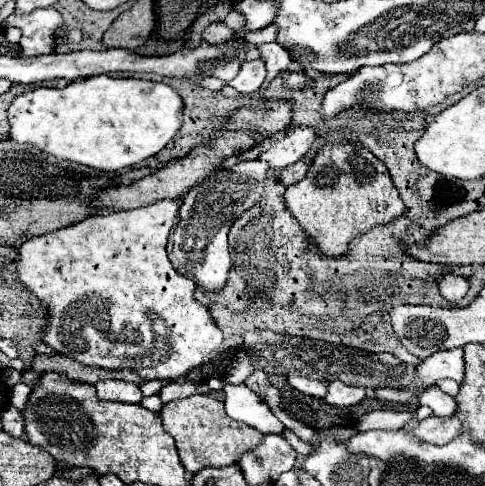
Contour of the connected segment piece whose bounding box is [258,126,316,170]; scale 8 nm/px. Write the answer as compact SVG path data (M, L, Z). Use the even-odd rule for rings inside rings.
M298 126L286 130L284 136L274 140L264 152L260 152L258 160L266 160L270 168L286 168L294 162L298 162L312 146L316 138L316 130L310 126Z

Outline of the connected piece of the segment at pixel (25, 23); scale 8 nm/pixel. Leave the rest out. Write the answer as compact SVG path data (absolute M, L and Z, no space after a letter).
M40 8L30 14L10 14L6 26L16 26L22 30L20 56L32 58L42 54L52 54L54 32L62 26L62 16L54 8Z

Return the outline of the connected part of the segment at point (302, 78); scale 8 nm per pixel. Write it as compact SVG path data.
M292 72L292 74L284 76L286 88L304 88L308 82L310 82L310 78L306 72Z

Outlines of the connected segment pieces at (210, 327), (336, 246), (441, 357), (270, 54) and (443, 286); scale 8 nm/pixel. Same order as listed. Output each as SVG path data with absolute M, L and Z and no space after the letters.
M158 200L134 210L110 210L58 228L20 246L18 278L50 310L44 344L86 366L130 368L146 380L176 380L198 368L222 344L222 330L206 306L194 298L194 280L178 274L168 260L166 240L176 224L180 200Z
M352 142L320 146L308 174L288 186L284 198L292 216L326 258L346 254L348 242L354 236L364 234L376 224L388 224L404 212L404 202L386 166L368 148Z
M462 348L454 350L438 350L432 356L424 358L422 364L416 366L416 380L418 386L426 388L436 384L442 378L452 378L458 384L464 378L464 358Z
M272 42L272 44L260 44L260 46L256 46L256 50L258 50L260 56L264 58L267 70L265 81L258 92L254 93L255 97L260 97L260 95L266 91L272 78L288 69L290 62L292 62L292 58L290 58L290 52L288 52L284 46L280 46L278 42Z
M446 272L442 278L438 278L438 288L446 300L460 300L468 292L468 280L456 276L454 272Z

